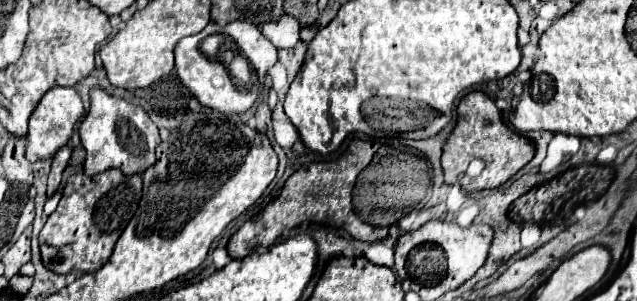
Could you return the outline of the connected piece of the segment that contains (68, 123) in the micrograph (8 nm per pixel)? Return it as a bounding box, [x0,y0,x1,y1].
[26,88,84,162]

